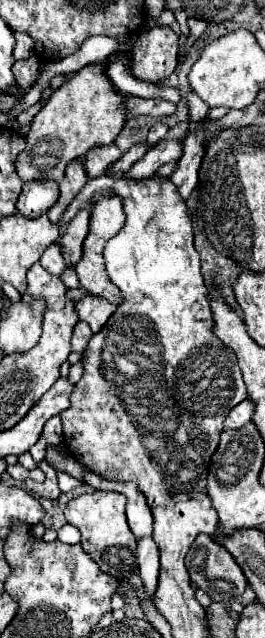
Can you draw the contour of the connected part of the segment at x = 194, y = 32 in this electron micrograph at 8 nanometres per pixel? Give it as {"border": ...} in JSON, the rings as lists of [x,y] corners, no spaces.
{"border":[[[192,17],[188,19],[188,26],[191,31],[191,42],[195,42],[206,31],[208,23]]]}

